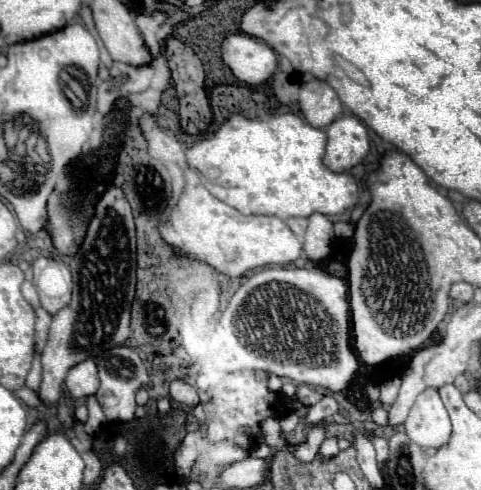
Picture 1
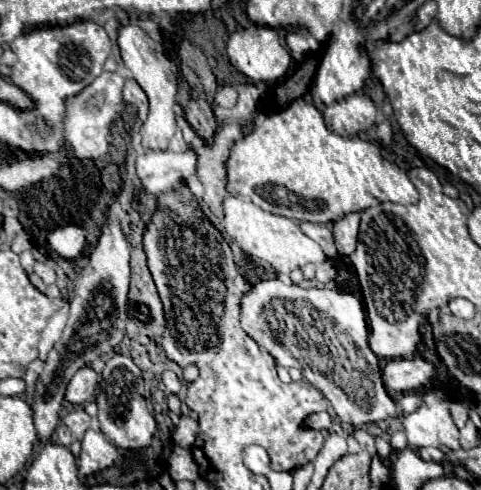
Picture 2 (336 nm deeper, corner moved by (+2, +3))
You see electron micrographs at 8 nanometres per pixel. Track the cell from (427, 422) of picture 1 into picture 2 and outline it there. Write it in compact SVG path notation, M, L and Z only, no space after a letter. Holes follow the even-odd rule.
M435 393L423 395L423 405L419 407L419 411L403 419L403 427L411 449L441 447L441 445L453 451L461 449L459 429L455 427L449 415L449 405Z

